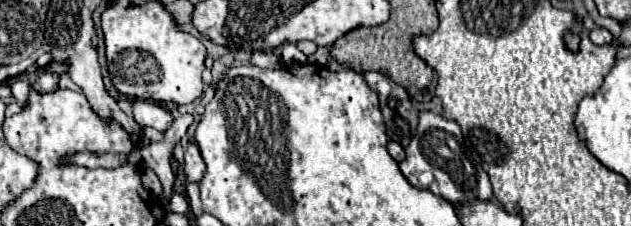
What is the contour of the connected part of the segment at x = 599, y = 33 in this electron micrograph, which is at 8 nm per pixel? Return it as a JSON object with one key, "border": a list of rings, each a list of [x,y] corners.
{"border":[[[603,27],[593,29],[593,31],[589,33],[589,39],[591,39],[595,45],[607,45],[607,43],[613,43],[613,35],[611,35],[607,29],[603,29]]]}

